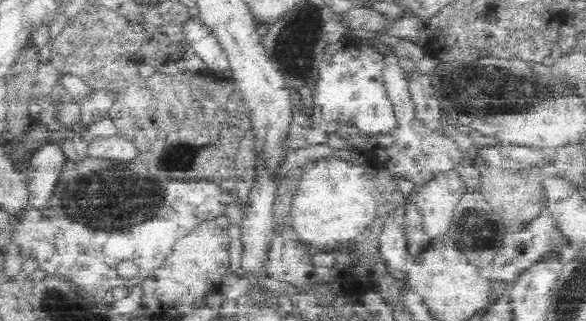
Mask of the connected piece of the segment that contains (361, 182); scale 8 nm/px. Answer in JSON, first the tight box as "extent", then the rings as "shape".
{"extent":[290,156,377,253],"shape":[[[330,156],[305,167],[300,176],[290,209],[290,225],[296,232],[295,237],[298,242],[307,245],[309,249],[310,247],[318,249],[316,252],[328,253],[334,251],[338,245],[360,237],[366,231],[366,227],[370,227],[377,209],[376,199],[374,199],[375,174],[371,167],[357,166],[352,162],[342,160],[341,157]]]}

